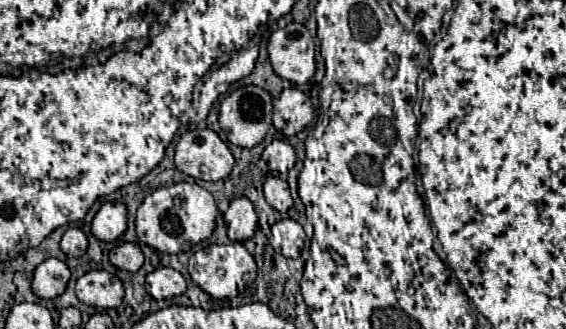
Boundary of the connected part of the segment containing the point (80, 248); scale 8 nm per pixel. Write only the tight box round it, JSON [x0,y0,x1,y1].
[60,229,88,257]

